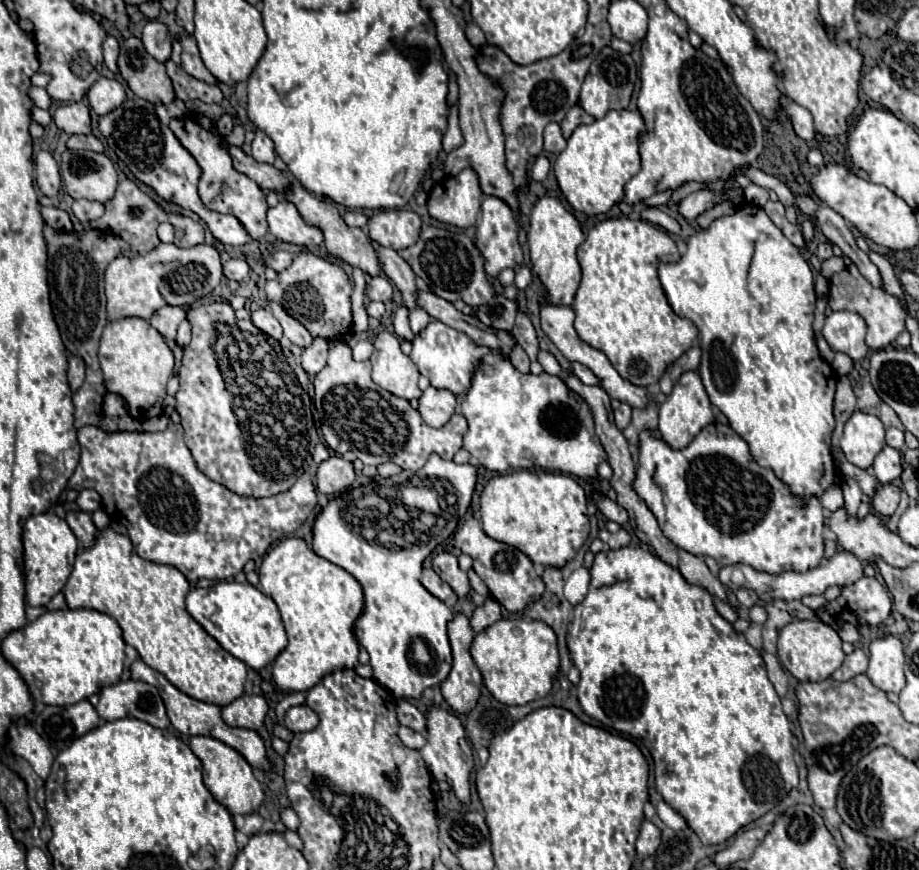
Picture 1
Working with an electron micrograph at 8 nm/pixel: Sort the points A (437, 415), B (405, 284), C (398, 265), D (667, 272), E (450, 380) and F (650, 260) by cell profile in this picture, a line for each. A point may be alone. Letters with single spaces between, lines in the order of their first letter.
A
B C
D
E
F

